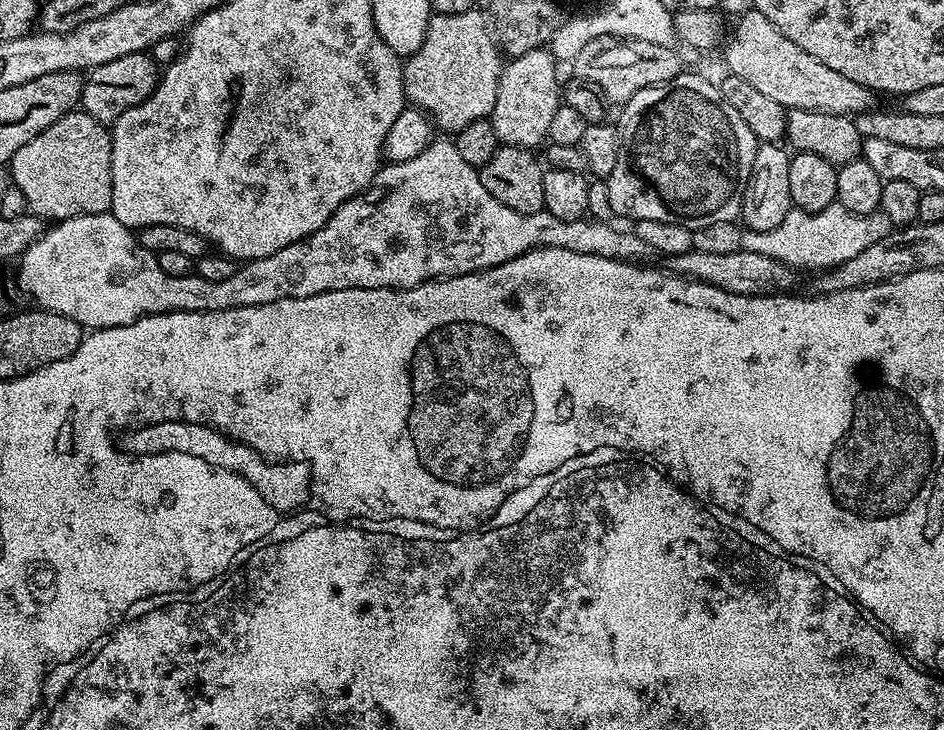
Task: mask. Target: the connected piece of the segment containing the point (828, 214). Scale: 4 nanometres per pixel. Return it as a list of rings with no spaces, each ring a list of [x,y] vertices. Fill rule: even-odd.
[[[837,203],[826,206],[826,210],[818,210],[817,212],[804,212],[800,208],[793,207],[786,214],[786,218],[782,218],[782,223],[774,226],[774,230],[766,230],[765,232],[745,230],[742,234],[742,248],[754,250],[754,254],[766,254],[766,258],[778,258],[778,262],[786,262],[797,270],[803,270],[803,268],[823,270],[833,268],[850,258],[854,258],[854,254],[859,254],[865,250],[866,246],[871,246],[879,239],[886,238],[892,231],[894,231],[894,226],[890,222],[890,218],[886,218],[886,214],[882,211],[859,216],[858,214],[850,214],[850,210],[846,210]]]

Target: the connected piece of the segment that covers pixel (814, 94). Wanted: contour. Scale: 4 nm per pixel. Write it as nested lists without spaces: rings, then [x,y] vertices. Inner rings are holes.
[[[755,10],[747,11],[737,18],[732,33],[729,36],[727,33],[722,44],[724,60],[728,63],[727,71],[731,75],[746,78],[746,82],[750,82],[750,86],[754,86],[754,90],[758,90],[758,94],[766,94],[766,98],[774,98],[774,102],[778,102],[786,110],[789,108],[818,110],[826,114],[846,116],[857,112],[866,112],[873,107],[874,96],[866,86],[862,86],[858,82],[850,82],[850,78],[838,74],[838,70],[830,70],[830,66],[826,66],[826,62],[818,62],[818,58],[814,58],[814,54],[806,54],[806,50],[802,50],[802,46],[794,46],[794,42],[790,42],[790,38],[786,38],[782,34],[782,30],[778,30],[778,26],[774,26],[774,22],[770,22],[770,18],[766,18]]]

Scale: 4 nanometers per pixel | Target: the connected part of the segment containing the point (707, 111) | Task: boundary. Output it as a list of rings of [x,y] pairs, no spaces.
[[[684,70],[664,84],[638,90],[621,112],[624,113],[618,123],[618,162],[614,162],[614,170],[606,177],[608,204],[618,215],[629,216],[632,222],[674,222],[690,229],[739,217],[758,141],[750,126],[742,122],[738,110],[722,98],[715,83]]]

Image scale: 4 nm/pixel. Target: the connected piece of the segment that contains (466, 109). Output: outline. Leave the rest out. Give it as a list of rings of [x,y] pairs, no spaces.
[[[480,10],[463,12],[462,14],[436,14],[428,22],[428,33],[424,35],[422,46],[403,61],[404,94],[409,105],[421,112],[428,113],[437,129],[445,128],[448,134],[462,130],[462,126],[470,126],[470,122],[491,117],[492,107],[499,90],[502,61],[496,49],[496,40],[484,21],[485,13]]]

